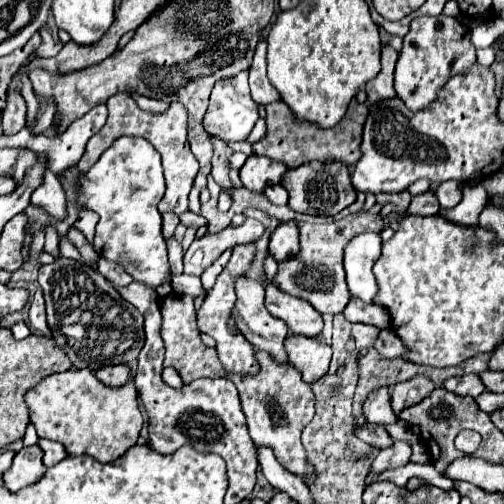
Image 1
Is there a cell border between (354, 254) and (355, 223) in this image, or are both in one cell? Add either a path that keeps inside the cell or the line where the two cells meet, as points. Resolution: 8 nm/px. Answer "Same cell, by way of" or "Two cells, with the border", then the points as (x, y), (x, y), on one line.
Two cells, with the border (351, 297), (343, 267), (344, 250), (350, 243), (350, 240), (360, 234), (365, 234), (366, 232), (380, 234)

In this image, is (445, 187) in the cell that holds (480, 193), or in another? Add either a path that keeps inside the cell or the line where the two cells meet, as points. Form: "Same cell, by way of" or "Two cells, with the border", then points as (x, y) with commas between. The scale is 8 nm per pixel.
Two cells, with the border (441, 207), (448, 209), (457, 206), (460, 203), (460, 200), (462, 200), (463, 198), (462, 186)

